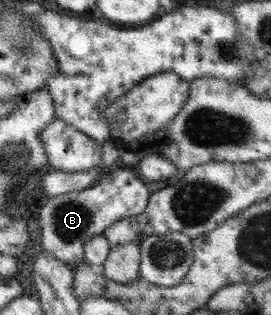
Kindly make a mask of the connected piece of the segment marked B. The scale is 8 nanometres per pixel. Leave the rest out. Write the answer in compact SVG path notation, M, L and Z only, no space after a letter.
M114 167L106 172L100 180L97 180L86 189L69 191L68 193L48 198L48 201L42 205L41 213L38 213L42 230L40 245L42 245L42 249L47 255L49 253L52 257L63 261L71 267L83 263L85 259L83 250L85 240L90 239L92 236L103 234L109 225L114 225L114 222L119 219L142 213L149 202L150 194L146 187L146 181L136 171Z

